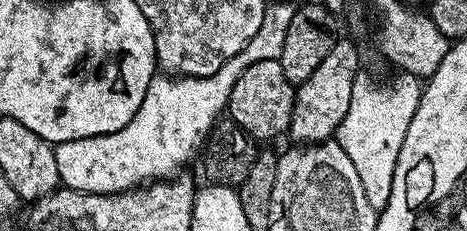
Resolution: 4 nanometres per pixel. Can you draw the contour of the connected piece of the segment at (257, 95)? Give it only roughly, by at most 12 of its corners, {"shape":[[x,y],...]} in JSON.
{"shape":[[278,60],[236,78],[229,119],[255,141],[289,129],[295,85]]}

